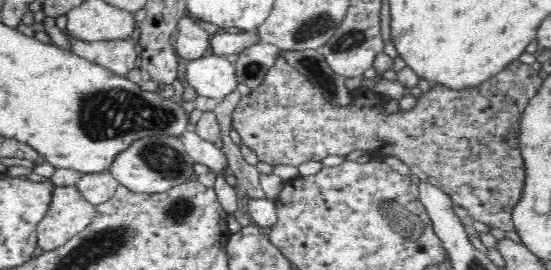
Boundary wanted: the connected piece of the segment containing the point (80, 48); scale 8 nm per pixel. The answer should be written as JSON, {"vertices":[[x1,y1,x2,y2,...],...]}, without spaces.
{"vertices":[[133,39,83,43,70,41,74,55,93,65,105,68,107,72,119,77,126,77,135,71,139,53]]}

